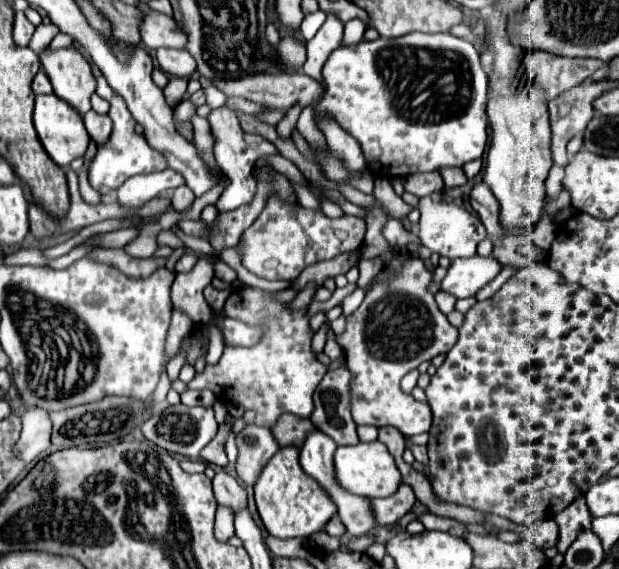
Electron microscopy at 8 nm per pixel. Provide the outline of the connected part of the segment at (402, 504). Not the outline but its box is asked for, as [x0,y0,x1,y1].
[370,485,416,525]

